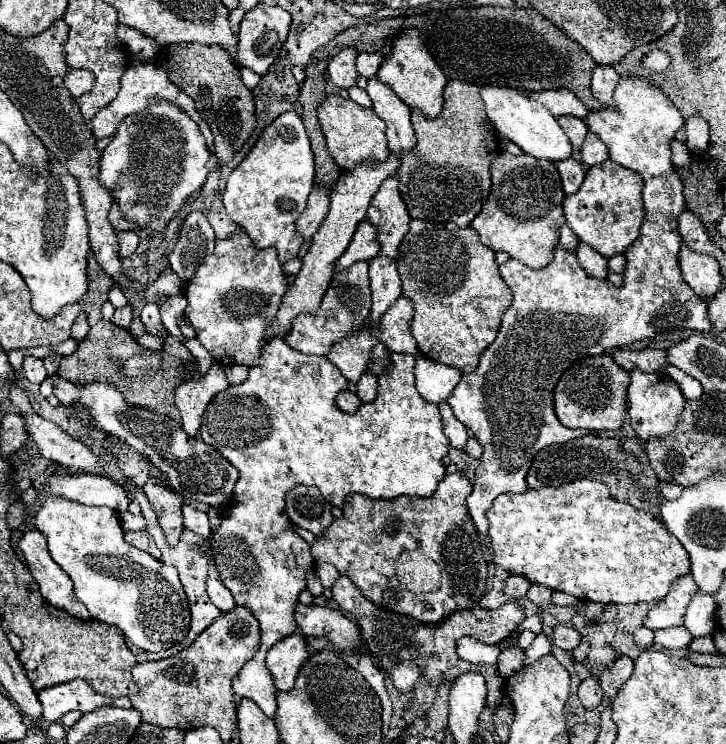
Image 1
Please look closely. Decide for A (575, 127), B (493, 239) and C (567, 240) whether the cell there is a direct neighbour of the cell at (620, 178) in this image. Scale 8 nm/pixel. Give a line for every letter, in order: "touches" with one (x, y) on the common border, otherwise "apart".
A: apart
B: touches (562, 209)
C: touches (572, 230)

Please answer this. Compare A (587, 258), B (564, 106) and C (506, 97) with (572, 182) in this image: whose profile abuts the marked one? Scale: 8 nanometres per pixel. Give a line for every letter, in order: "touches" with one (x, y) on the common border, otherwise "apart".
A: apart
B: apart
C: touches (563, 159)

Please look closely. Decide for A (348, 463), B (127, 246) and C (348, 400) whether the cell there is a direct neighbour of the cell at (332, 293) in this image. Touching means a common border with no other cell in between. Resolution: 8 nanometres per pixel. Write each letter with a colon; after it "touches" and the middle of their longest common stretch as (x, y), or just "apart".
A: touches (301, 351)
B: apart
C: apart

